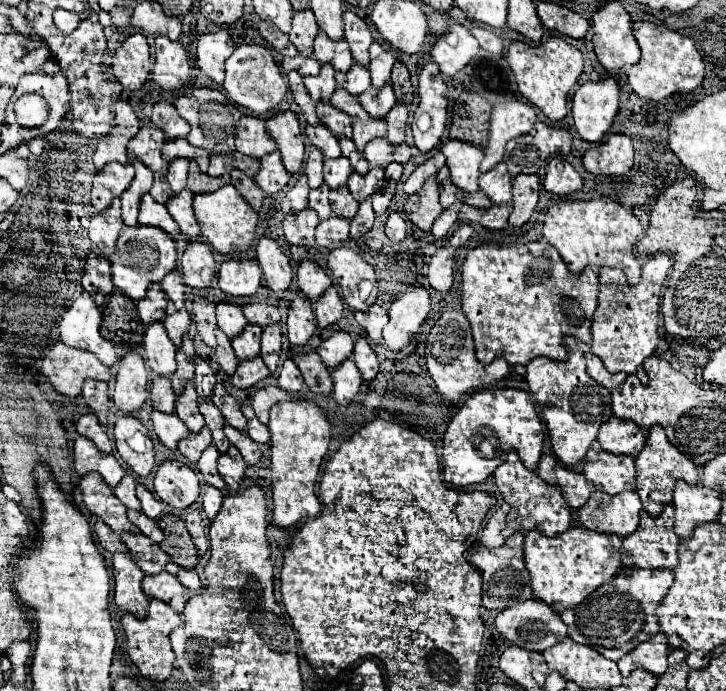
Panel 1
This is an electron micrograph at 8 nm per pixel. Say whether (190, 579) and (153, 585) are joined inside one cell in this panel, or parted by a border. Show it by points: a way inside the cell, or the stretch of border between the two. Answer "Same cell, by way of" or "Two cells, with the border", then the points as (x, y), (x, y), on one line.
Two cells, with the border (165, 571), (172, 574), (172, 576), (178, 578), (178, 580), (182, 583), (182, 586), (185, 586), (187, 588), (188, 593)

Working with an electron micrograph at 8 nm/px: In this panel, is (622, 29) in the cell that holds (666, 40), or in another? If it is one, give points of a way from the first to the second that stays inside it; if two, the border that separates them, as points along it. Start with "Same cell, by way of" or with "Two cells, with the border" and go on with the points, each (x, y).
Two cells, with the border (628, 70), (632, 66), (638, 64), (641, 58), (641, 50), (638, 41), (636, 40), (636, 37), (633, 33), (633, 23)

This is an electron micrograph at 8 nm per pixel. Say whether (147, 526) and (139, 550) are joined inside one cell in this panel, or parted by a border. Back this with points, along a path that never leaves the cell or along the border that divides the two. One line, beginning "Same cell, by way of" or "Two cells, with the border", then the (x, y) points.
Two cells, with the border (140, 533), (145, 534), (148, 538), (150, 538), (150, 540), (153, 540), (154, 542), (157, 542), (160, 545)

